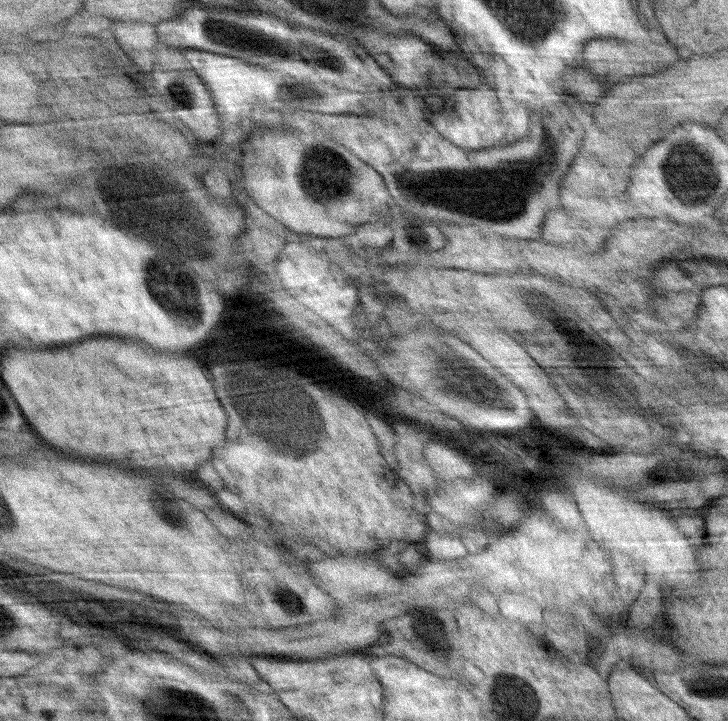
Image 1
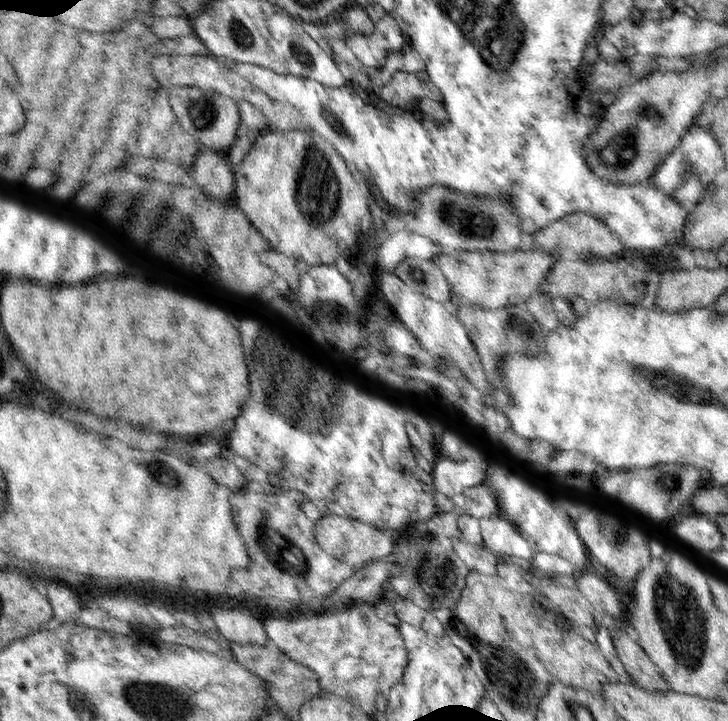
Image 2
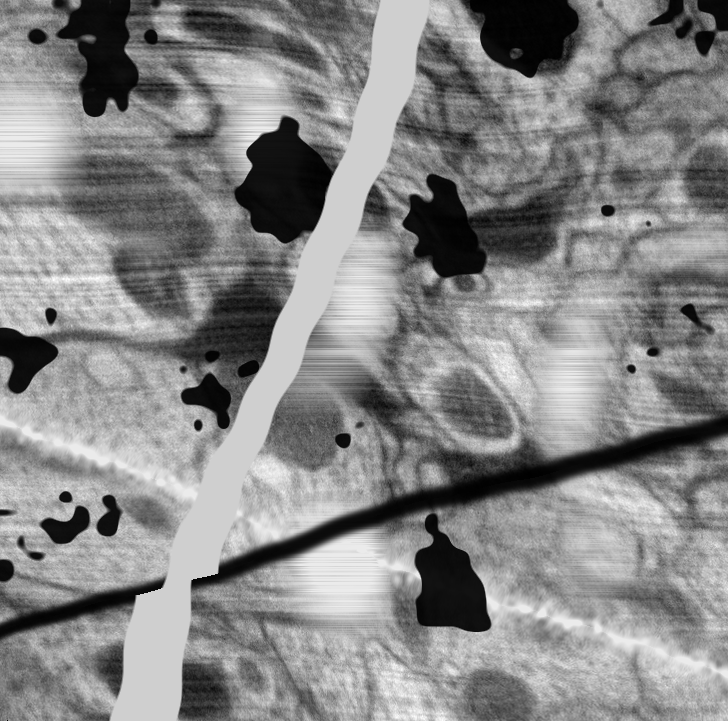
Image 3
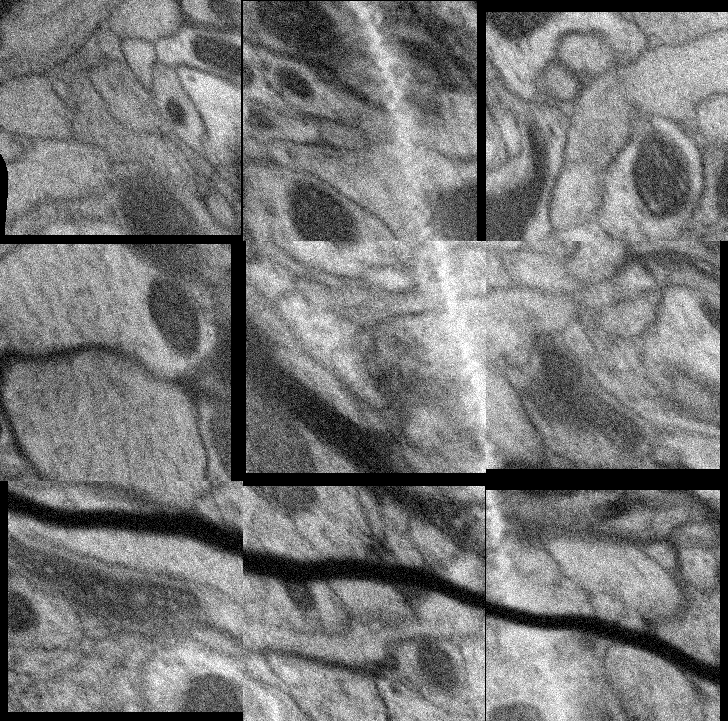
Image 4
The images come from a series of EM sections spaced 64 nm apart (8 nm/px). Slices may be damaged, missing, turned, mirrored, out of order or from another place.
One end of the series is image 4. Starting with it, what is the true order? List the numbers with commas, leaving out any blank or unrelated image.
4, 1, 3, 2

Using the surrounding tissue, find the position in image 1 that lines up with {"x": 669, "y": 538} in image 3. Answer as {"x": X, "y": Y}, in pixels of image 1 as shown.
{"x": 674, "y": 560}

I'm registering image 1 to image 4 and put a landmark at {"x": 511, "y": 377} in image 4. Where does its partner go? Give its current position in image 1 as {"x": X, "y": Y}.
{"x": 534, "y": 354}

